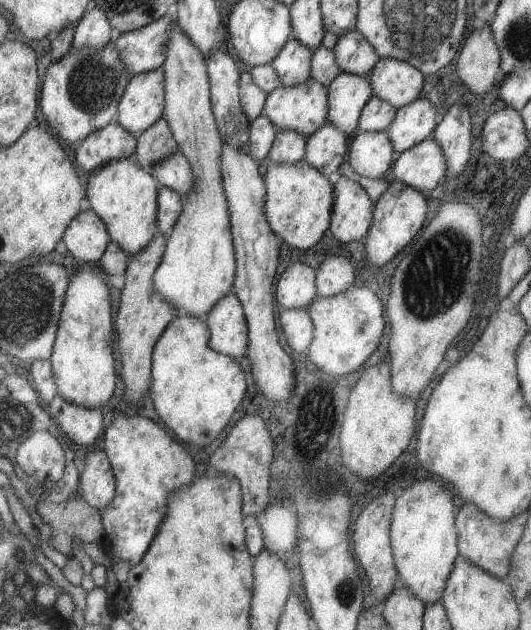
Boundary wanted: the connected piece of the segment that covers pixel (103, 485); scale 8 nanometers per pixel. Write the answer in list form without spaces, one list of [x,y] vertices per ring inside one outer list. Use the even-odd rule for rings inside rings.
[[[101,446],[90,451],[84,461],[84,471],[80,475],[80,490],[88,505],[99,512],[112,503],[116,497],[116,479]]]

